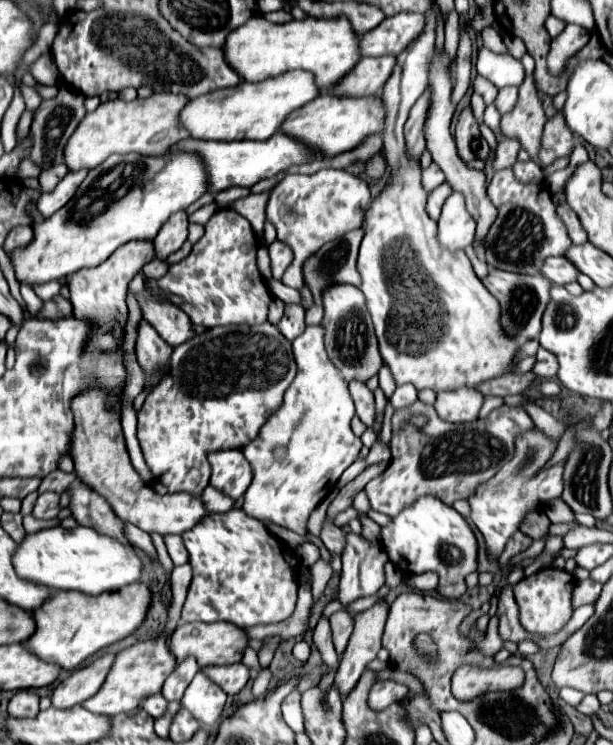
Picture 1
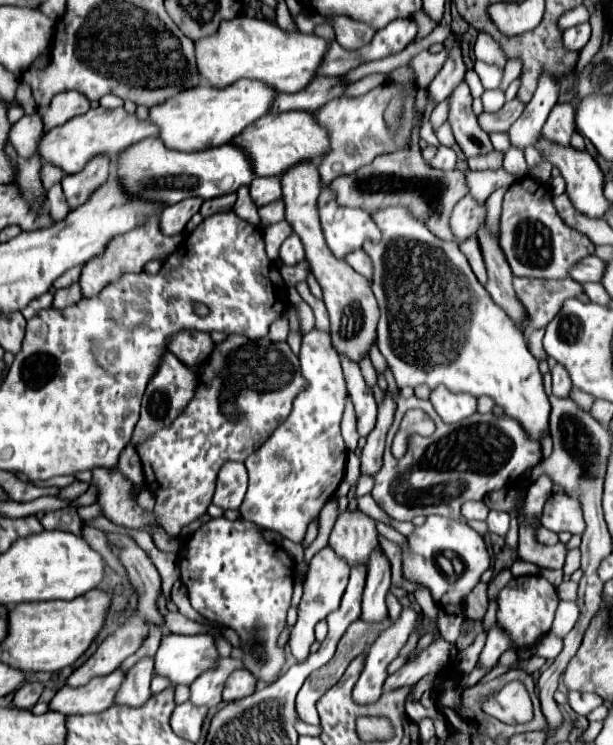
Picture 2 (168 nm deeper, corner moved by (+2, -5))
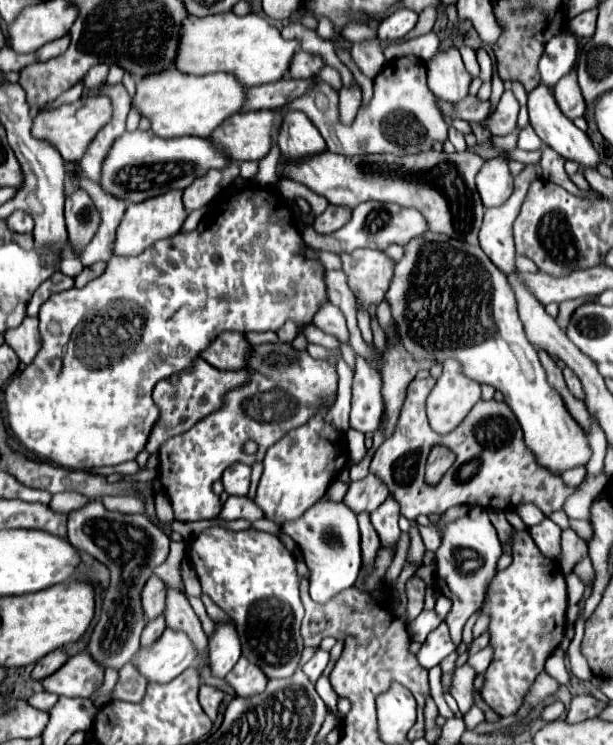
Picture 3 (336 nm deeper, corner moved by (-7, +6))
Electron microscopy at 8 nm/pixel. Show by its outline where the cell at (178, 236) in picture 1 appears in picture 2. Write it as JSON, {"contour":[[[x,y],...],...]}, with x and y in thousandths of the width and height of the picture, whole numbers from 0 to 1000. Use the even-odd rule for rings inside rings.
{"contour":[[[310,264],[300,267],[287,275],[274,275],[268,278],[264,289],[261,289],[261,307],[268,315],[290,315],[300,310],[303,299],[313,294],[313,289],[320,289],[330,278],[333,267],[323,264]]]}

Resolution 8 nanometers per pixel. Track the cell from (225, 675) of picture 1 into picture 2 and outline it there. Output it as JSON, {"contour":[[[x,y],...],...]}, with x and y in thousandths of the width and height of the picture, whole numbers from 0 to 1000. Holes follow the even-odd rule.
{"contour":[[[385,898],[385,901],[378,901],[378,906],[369,914],[362,938],[369,944],[375,944],[375,941],[388,941],[388,938],[405,936],[414,928],[418,928],[418,909],[398,898]]]}

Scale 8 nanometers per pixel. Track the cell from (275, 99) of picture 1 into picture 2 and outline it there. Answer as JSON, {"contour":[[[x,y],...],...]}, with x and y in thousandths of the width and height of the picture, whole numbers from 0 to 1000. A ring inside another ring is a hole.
{"contour":[[[388,106],[385,111],[365,119],[330,114],[313,117],[310,122],[294,122],[281,133],[271,133],[268,138],[245,144],[241,160],[261,173],[258,187],[264,187],[264,192],[274,200],[330,203],[339,197],[375,192],[375,187],[388,181],[398,170],[437,152],[447,128],[447,119],[411,106]]]}

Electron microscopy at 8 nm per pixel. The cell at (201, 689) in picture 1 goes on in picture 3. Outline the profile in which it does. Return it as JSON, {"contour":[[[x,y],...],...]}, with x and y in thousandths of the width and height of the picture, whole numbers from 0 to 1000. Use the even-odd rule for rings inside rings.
{"contour":[[[354,838],[341,870],[344,870],[344,881],[341,881],[344,907],[367,910],[393,881],[393,864],[383,843],[377,838]]]}

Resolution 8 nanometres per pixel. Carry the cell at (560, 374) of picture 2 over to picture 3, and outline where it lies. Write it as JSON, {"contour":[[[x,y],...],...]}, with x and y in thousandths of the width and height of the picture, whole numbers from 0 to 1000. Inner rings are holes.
{"contour":[[[928,494],[918,497],[918,505],[922,505],[922,513],[925,513],[925,521],[928,521],[941,534],[951,534],[951,521],[948,521],[945,507],[941,507]]]}

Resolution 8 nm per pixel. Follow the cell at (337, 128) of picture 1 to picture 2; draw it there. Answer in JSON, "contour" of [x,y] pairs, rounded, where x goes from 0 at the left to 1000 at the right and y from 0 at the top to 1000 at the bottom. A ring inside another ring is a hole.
{"contour":[[[467,149],[450,154],[427,154],[421,162],[405,168],[392,181],[378,184],[375,189],[382,197],[392,197],[411,221],[418,235],[460,235],[470,224],[489,216],[512,216],[519,219],[522,211],[535,203],[535,181],[519,165],[512,162],[509,152],[496,149]]]}

